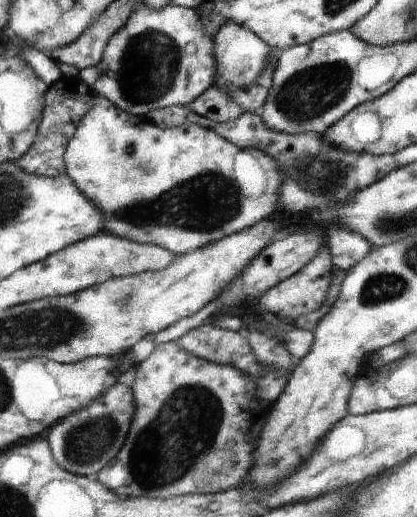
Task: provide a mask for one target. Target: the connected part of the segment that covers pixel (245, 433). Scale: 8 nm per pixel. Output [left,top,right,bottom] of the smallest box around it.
[98,341,273,499]

